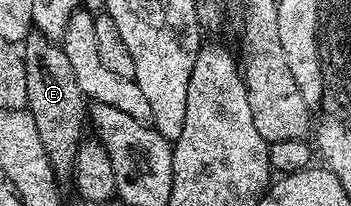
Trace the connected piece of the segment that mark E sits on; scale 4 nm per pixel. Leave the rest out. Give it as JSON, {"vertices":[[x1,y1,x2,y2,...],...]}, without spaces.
{"vertices":[[33,31,24,38,22,52,26,67,26,111,34,119,34,127,38,127,38,139,42,139,46,159,54,171,57,182,71,182,74,159,85,136,84,92,78,87,78,79,70,67,70,59,66,59,66,51,61,42,51,41,46,35]]}

